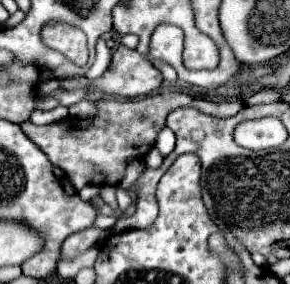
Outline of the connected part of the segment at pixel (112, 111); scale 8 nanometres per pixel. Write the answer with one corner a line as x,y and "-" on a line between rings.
164,91
158,95
150,95
140,101
130,99
100,99
96,101
94,117
66,117
58,123
50,125
34,125
32,121
22,123
22,131
48,155
52,165
66,171
72,185
80,191
86,185
112,185
116,187
124,169
130,161
142,159
155,145
156,135
166,126
166,117
178,107
194,107
212,117
232,117
242,105
240,103
212,103
204,99
192,99
190,95

